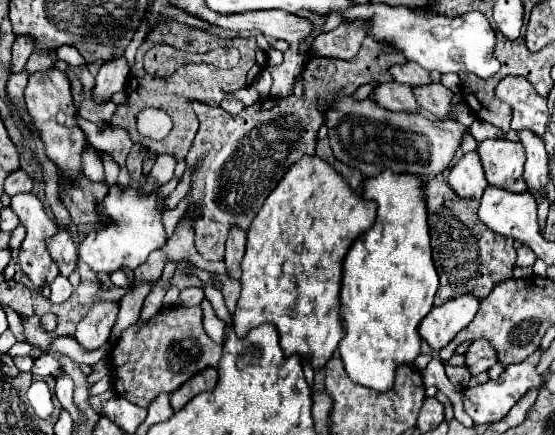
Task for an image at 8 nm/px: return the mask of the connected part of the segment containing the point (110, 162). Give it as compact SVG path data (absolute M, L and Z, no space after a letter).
M98 151L98 154L103 162L106 184L113 186L117 183L120 167L107 153Z

